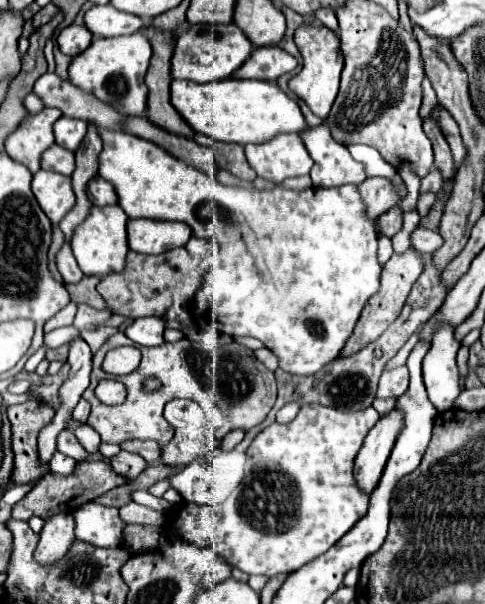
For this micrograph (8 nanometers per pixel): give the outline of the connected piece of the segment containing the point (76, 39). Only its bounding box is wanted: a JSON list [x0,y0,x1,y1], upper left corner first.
[58,24,92,56]

